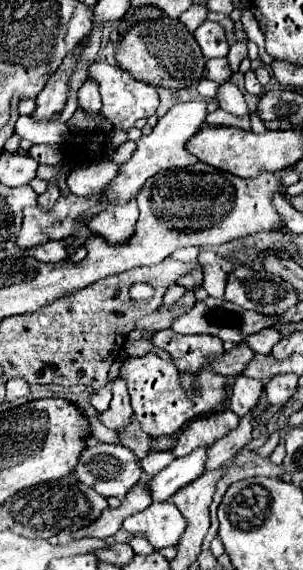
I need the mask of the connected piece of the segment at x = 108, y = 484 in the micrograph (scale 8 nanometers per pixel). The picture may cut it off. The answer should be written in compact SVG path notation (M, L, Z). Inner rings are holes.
M98 444L98 446L88 446L82 452L80 462L76 466L76 476L82 484L96 488L96 492L100 492L104 498L110 498L110 496L124 498L132 490L132 484L136 484L136 480L142 478L142 468L136 454L126 446Z

